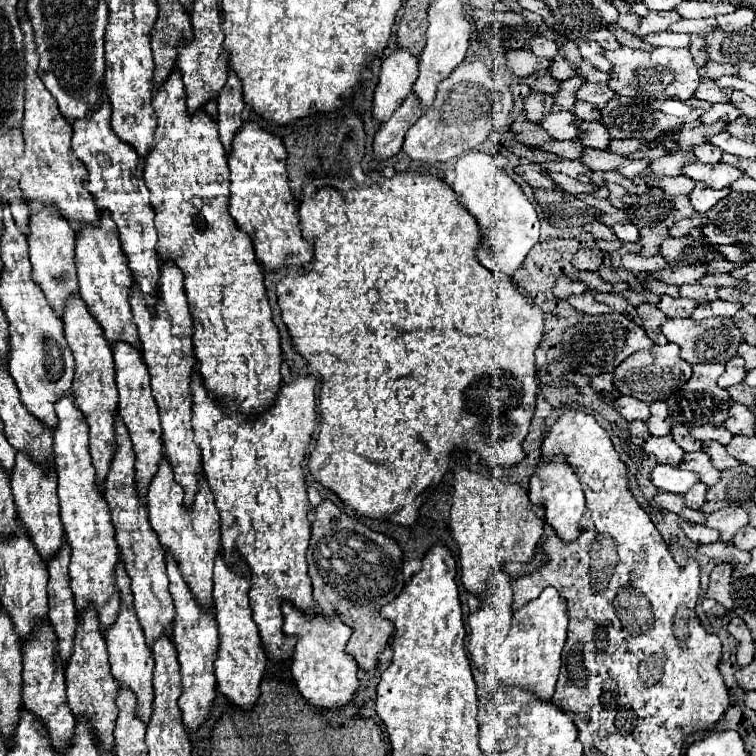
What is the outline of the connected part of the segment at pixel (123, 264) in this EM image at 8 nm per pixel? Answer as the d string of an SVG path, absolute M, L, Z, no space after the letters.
M108 211L100 213L100 225L84 225L80 233L76 233L76 269L78 269L80 295L86 301L90 313L96 317L96 321L104 329L104 337L110 343L122 339L138 347L140 345L138 329L136 329L136 323L132 321L132 311L128 303L132 271L120 247L118 227L112 221Z

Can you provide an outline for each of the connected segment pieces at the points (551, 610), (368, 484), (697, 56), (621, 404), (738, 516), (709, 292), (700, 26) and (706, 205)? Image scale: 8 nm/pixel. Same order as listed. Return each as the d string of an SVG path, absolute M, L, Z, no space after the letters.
M546 587L536 599L532 599L512 615L512 627L498 651L498 677L502 681L510 681L514 685L530 689L542 699L550 699L554 695L554 685L562 663L560 653L566 641L566 627L568 601L560 597L560 593L554 587Z
M382 171L378 173L368 173L364 183L356 183L350 175L348 177L338 177L338 175L326 175L326 177L310 177L308 183L302 187L302 195L300 195L300 203L298 203L298 217L300 217L300 227L304 231L304 237L306 239L312 239L314 241L314 259L312 263L308 265L308 269L296 273L296 275L288 275L286 279L280 279L278 285L276 285L276 295L278 295L278 305L282 309L282 319L290 331L290 337L292 337L292 343L296 347L296 351L308 361L308 371L312 375L318 377L320 381L320 403L318 403L318 409L320 409L320 431L318 431L318 439L316 439L316 447L314 451L310 453L308 457L308 469L310 473L314 475L316 481L320 481L326 489L334 491L346 507L358 511L360 515L364 517L370 517L370 519L388 519L388 521L394 521L394 523L400 523L400 525L412 525L416 521L416 515L418 511L402 511L402 507L408 507L408 505L416 505L416 497L428 489L430 485L438 485L448 469L448 463L450 463L450 453L464 445L468 451L476 451L484 461L488 461L490 465L500 465L500 467L512 467L516 465L522 457L524 457L524 451L522 451L522 441L528 433L528 427L530 427L530 419L534 415L534 407L536 407L536 365L534 365L534 351L538 349L538 343L542 339L542 325L544 325L544 315L540 311L538 305L532 303L532 299L528 295L524 295L512 281L512 277L508 275L498 275L494 271L490 271L488 267L484 267L478 257L476 257L476 251L478 251L478 243L482 243L482 231L480 227L476 225L476 219L466 211L466 207L462 207L462 203L458 203L456 199L456 193L454 189L444 181L440 179L438 175L430 173L430 171L422 171L422 173L416 173L416 171L394 171L392 177L386 177Z
M692 35L690 53L692 53L694 61L696 61L700 67L702 67L702 65L706 65L708 55L706 55L706 43L704 43L704 37L700 37L700 35Z
M622 395L620 399L616 399L614 409L628 421L634 421L634 419L648 421L650 419L650 405L640 399L634 399L630 395Z
M728 505L716 513L710 513L706 519L706 525L712 529L718 529L722 533L722 541L730 541L740 527L750 523L750 515L746 515L746 511L738 505Z
M694 283L694 285L682 285L680 287L680 295L682 297L696 299L698 303L708 303L708 301L718 299L718 289L716 287L704 287L700 283Z
M712 17L710 19L680 19L670 29L676 33L710 33L718 29L718 23Z
M698 183L696 189L690 193L690 199L692 199L692 205L698 213L706 213L708 209L712 209L720 199L724 199L732 189L730 187L724 187L720 191L708 187L706 183Z

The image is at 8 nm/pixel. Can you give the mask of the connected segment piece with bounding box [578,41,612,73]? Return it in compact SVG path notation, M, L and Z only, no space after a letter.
M580 41L578 47L580 47L580 55L582 55L586 61L592 61L592 65L600 67L600 71L604 71L604 73L612 71L612 69L610 69L612 63L610 63L608 59L604 59L602 47L600 47L596 41Z

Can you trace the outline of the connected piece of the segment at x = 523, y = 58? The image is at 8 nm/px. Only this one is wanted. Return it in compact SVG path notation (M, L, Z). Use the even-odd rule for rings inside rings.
M526 49L510 51L510 57L508 57L508 67L520 77L530 77L532 73L544 71L550 65L552 65L552 61L536 57L532 51L526 51Z

